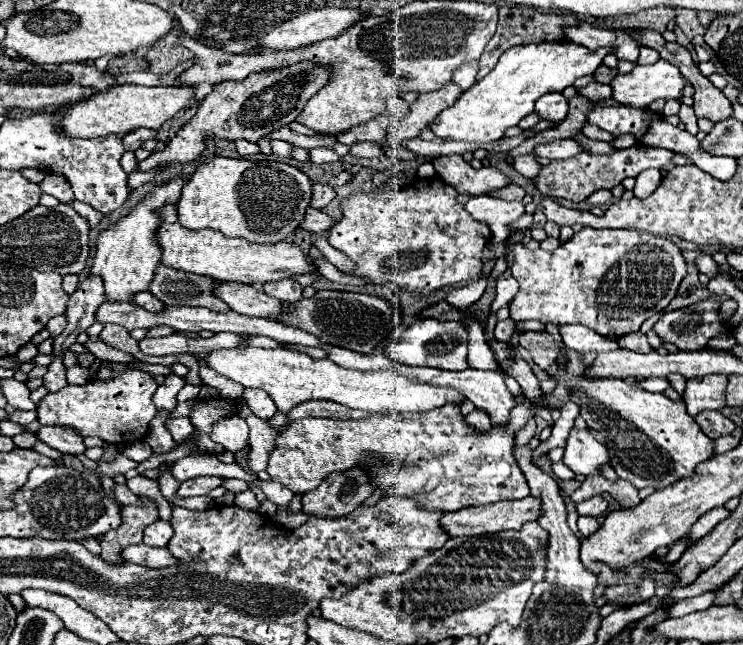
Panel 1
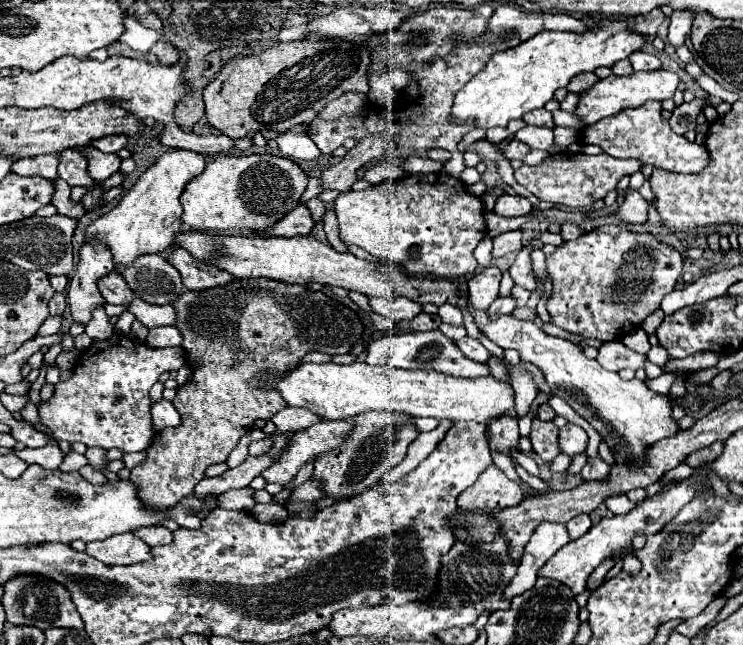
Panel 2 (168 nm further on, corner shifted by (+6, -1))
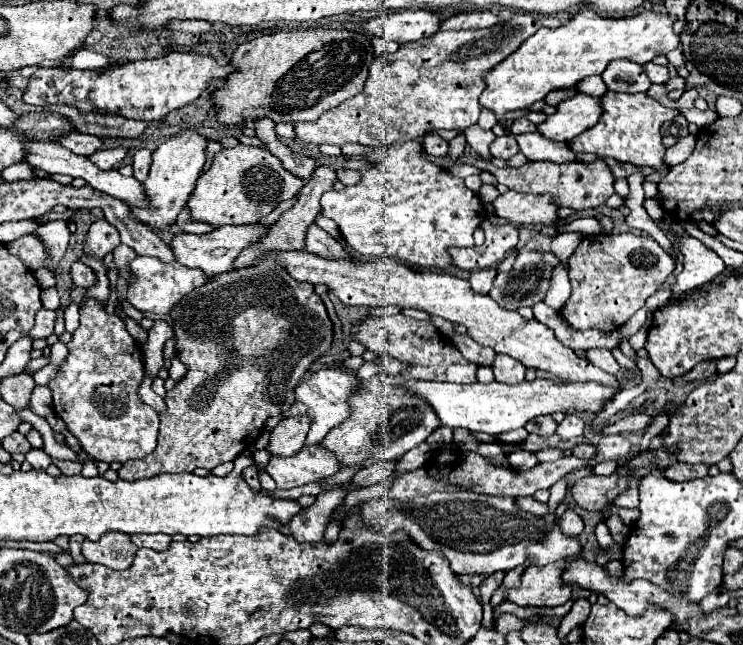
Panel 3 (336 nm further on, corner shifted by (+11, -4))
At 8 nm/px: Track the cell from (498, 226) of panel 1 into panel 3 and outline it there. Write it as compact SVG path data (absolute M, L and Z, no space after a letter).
M508 190L494 200L496 216L514 224L552 224L558 218L560 206L548 194L524 194Z

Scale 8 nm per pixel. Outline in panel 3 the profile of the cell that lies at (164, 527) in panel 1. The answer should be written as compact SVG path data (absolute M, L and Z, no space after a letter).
M132 534L132 544L138 548L150 548L156 552L162 552L170 546L172 538L168 534Z

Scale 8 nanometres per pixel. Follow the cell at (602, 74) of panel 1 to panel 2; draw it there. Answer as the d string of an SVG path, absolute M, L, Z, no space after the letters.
M581 73L577 77L573 77L573 81L569 83L569 91L571 93L583 93L585 89L591 89L595 83L599 81L599 77L595 73Z

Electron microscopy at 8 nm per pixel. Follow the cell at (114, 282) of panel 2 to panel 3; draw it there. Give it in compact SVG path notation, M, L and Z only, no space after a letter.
M76 260L76 262L70 266L70 278L72 278L72 282L74 282L76 286L82 286L82 288L90 288L90 286L94 286L94 282L96 282L94 272L92 272L88 266L84 266L80 260Z

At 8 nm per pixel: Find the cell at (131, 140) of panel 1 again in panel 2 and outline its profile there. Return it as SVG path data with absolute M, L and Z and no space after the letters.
M107 135L97 141L91 141L91 145L99 151L105 151L105 153L117 153L119 149L123 149L127 145L127 141L129 141L127 135Z

